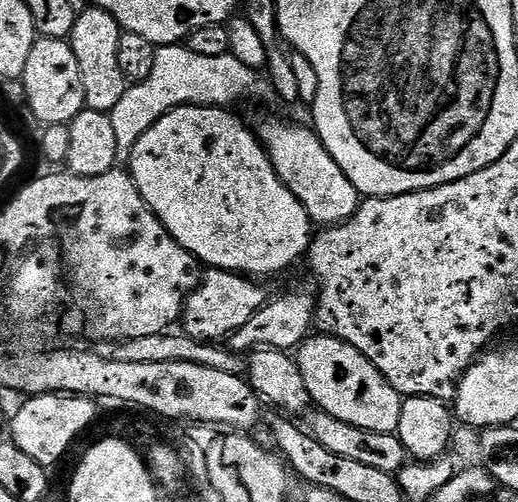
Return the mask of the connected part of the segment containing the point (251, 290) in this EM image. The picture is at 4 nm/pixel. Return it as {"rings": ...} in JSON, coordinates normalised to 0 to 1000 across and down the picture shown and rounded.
{"rings":[[[403,536],[388,550],[388,562],[380,566],[380,574],[371,580],[363,596],[357,600],[357,616],[349,624],[346,637],[347,649],[357,649],[357,659],[367,667],[373,679],[427,679],[448,667],[454,655],[461,655],[469,647],[477,647],[477,639],[485,639],[485,631],[492,631],[492,624],[500,624],[500,616],[510,612],[515,602],[515,586],[502,572],[502,562],[490,560],[486,554],[471,548],[456,548],[450,540],[421,540]]]}

